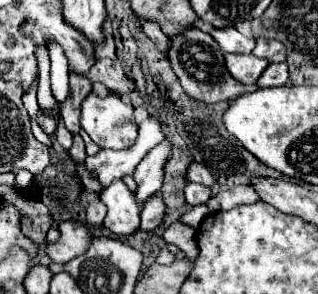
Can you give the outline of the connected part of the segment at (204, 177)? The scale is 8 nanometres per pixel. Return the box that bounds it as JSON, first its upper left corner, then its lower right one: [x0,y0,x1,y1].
[187,161,215,187]

